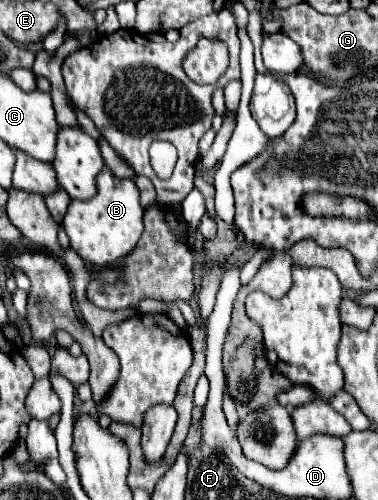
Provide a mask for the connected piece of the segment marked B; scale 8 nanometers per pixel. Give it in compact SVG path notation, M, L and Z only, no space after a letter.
M108 169L96 177L96 197L88 201L70 201L68 211L62 219L66 235L70 237L72 249L92 265L116 263L122 259L140 239L142 223L142 205L138 201L138 187L130 179L118 179Z

